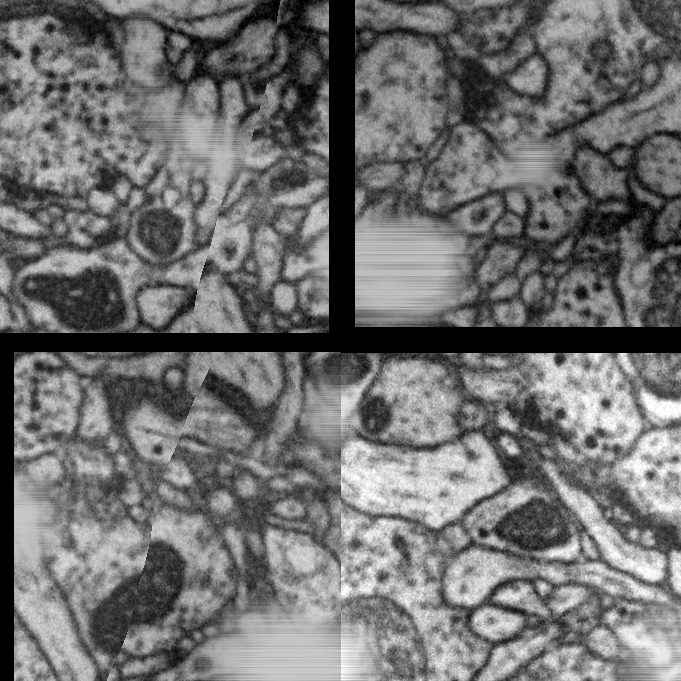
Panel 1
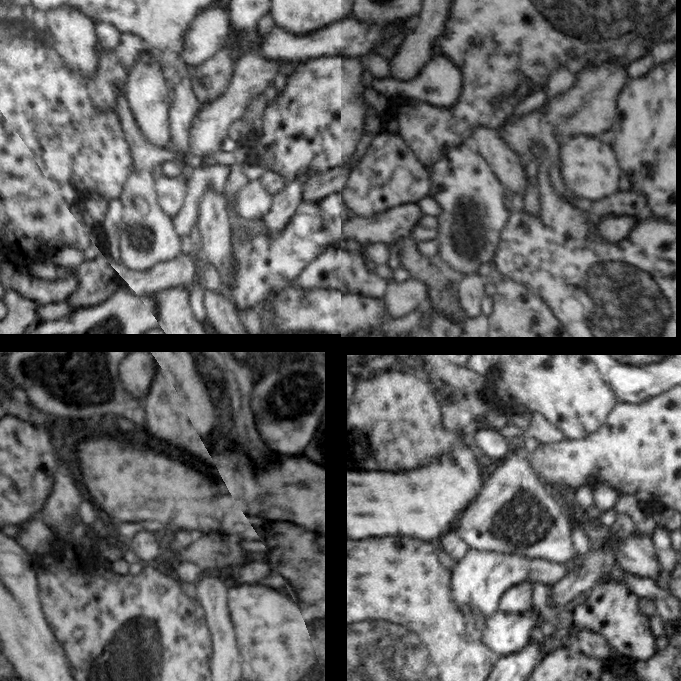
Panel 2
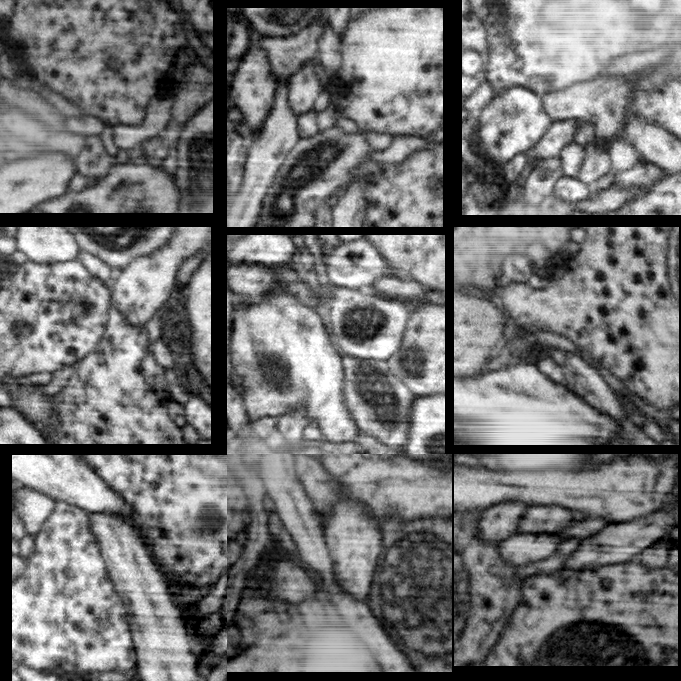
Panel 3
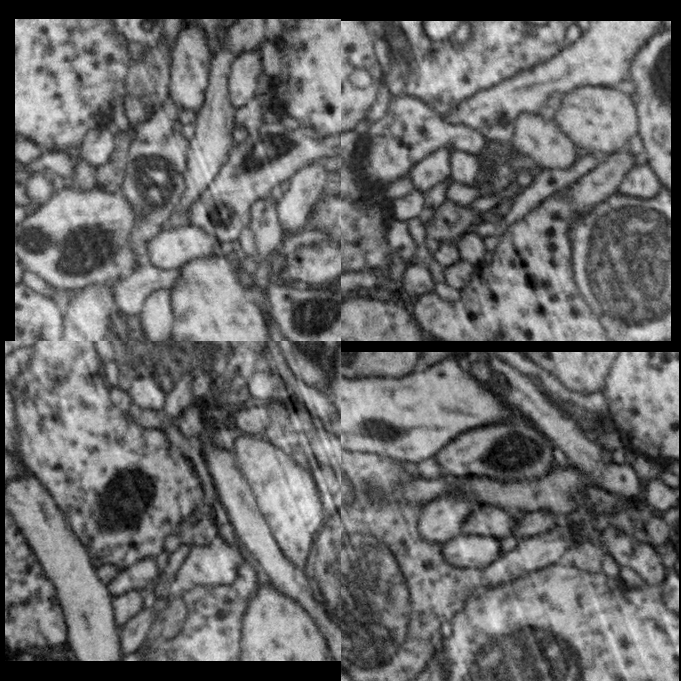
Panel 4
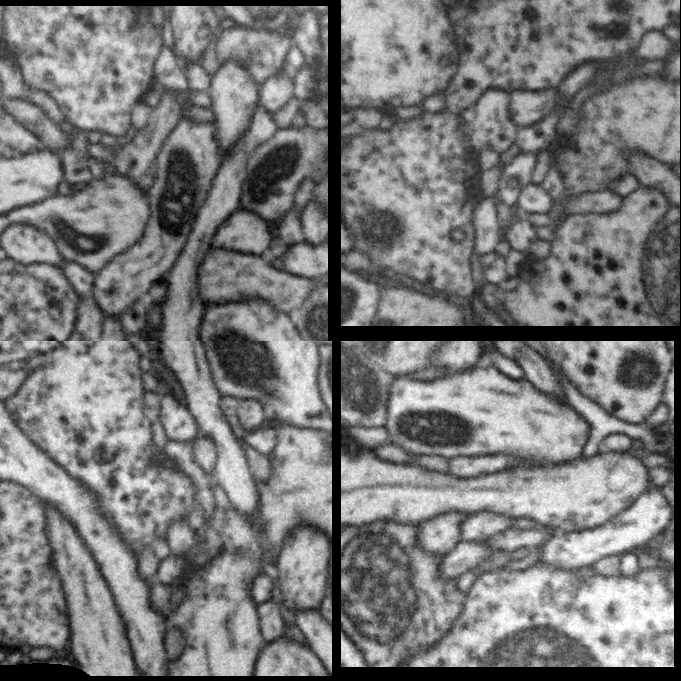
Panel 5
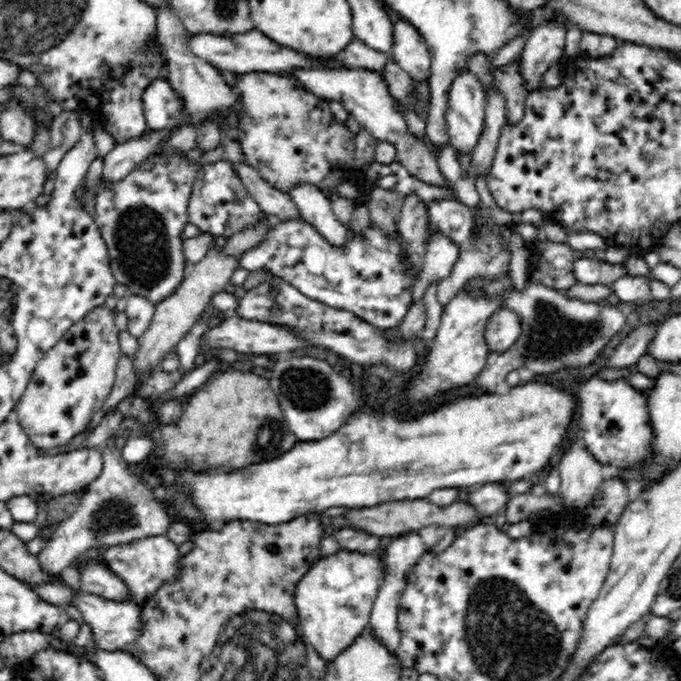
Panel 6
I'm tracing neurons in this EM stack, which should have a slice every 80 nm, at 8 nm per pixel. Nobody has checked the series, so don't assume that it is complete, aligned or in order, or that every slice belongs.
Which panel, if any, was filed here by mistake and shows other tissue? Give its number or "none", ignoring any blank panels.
none

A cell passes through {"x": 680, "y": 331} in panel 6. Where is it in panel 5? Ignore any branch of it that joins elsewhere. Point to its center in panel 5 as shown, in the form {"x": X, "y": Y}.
{"x": 24, "y": 244}

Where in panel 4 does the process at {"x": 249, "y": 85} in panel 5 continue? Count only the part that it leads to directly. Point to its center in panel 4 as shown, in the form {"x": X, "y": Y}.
{"x": 191, "y": 61}

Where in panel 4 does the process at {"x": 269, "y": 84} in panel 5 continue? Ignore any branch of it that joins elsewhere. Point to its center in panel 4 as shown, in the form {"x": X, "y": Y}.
{"x": 245, "y": 71}

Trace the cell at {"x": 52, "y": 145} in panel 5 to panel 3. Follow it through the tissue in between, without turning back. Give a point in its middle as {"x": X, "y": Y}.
{"x": 29, "y": 101}

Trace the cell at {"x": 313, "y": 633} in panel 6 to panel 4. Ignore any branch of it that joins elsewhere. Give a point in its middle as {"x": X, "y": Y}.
{"x": 286, "y": 494}

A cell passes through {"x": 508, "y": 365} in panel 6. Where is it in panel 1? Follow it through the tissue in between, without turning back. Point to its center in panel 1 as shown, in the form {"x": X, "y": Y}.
{"x": 91, "y": 293}

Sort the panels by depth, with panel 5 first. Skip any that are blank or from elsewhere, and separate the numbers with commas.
5, 3, 4, 1, 2, 6

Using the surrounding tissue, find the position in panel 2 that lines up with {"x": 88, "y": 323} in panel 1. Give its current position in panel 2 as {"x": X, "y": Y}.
{"x": 77, "y": 402}

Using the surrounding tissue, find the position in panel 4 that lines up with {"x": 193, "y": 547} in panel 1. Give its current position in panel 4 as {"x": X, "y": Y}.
{"x": 168, "y": 460}

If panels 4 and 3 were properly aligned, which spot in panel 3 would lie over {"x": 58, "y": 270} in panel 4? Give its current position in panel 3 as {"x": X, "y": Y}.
{"x": 110, "y": 243}

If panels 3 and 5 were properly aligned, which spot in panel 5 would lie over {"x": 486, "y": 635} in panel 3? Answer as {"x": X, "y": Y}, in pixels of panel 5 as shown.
{"x": 437, "y": 636}

